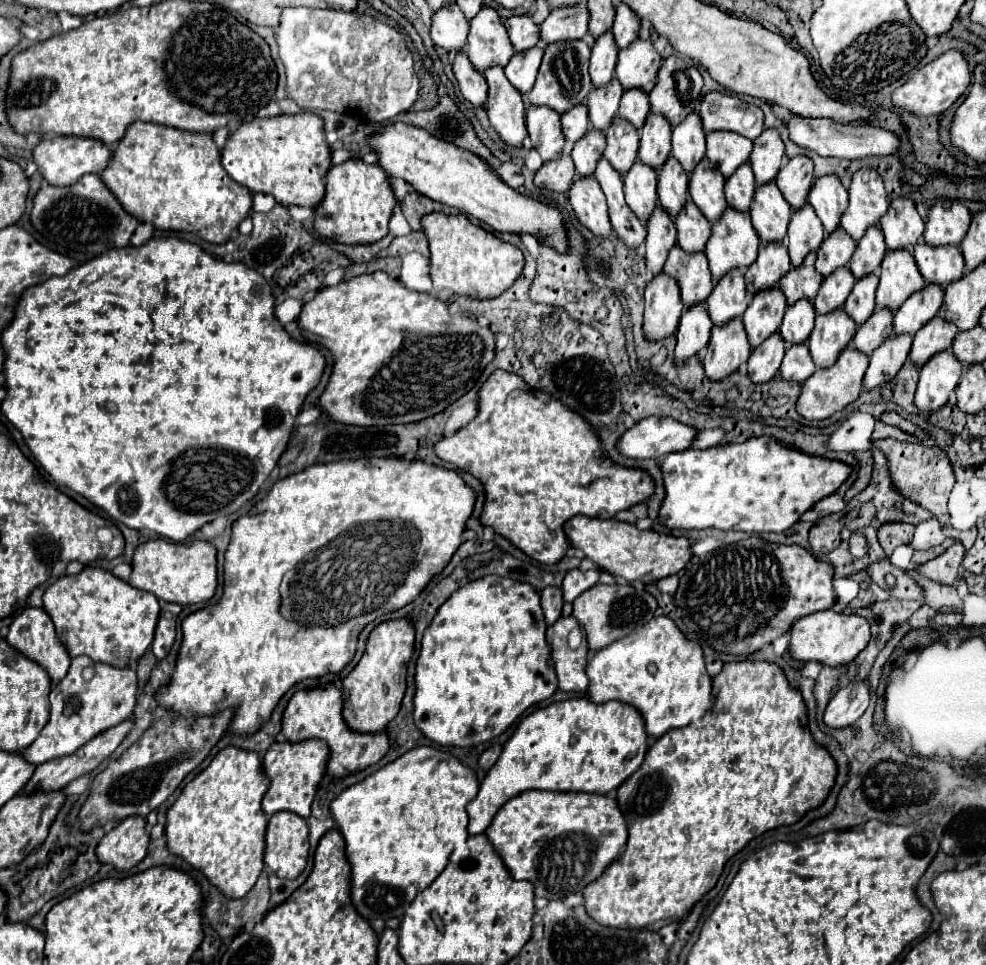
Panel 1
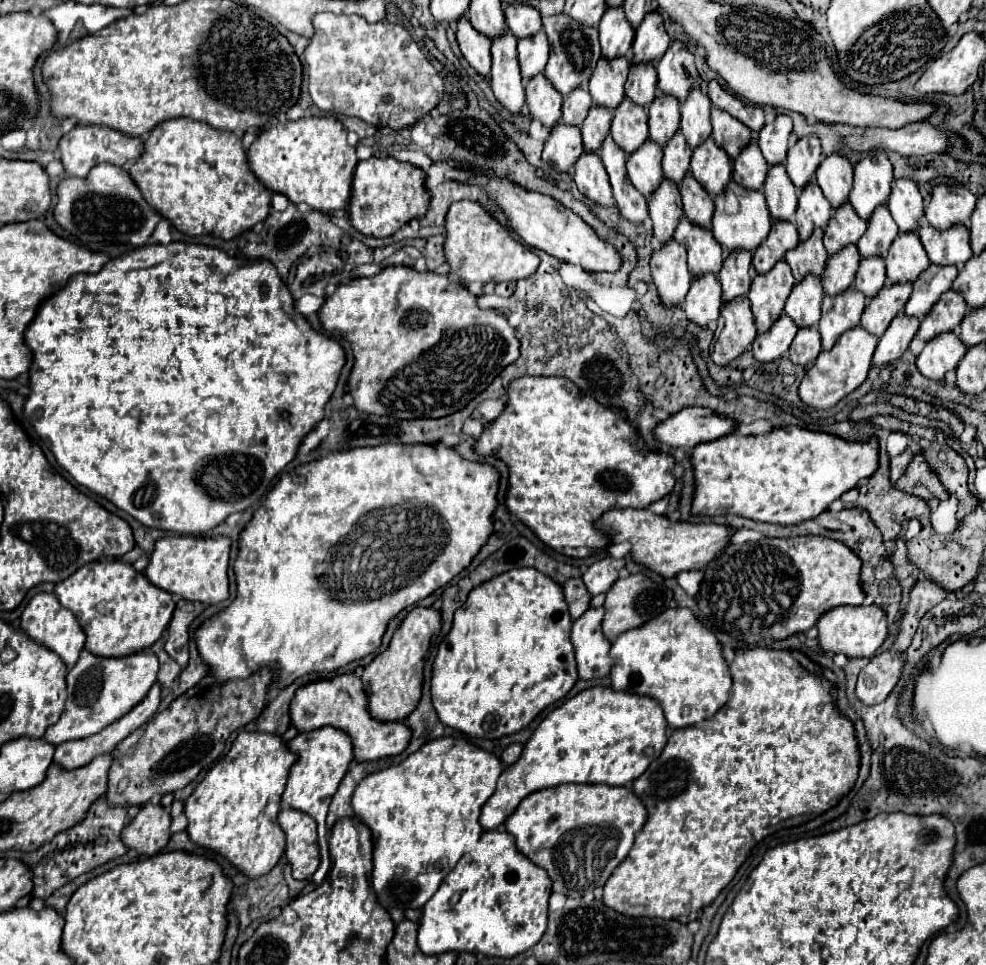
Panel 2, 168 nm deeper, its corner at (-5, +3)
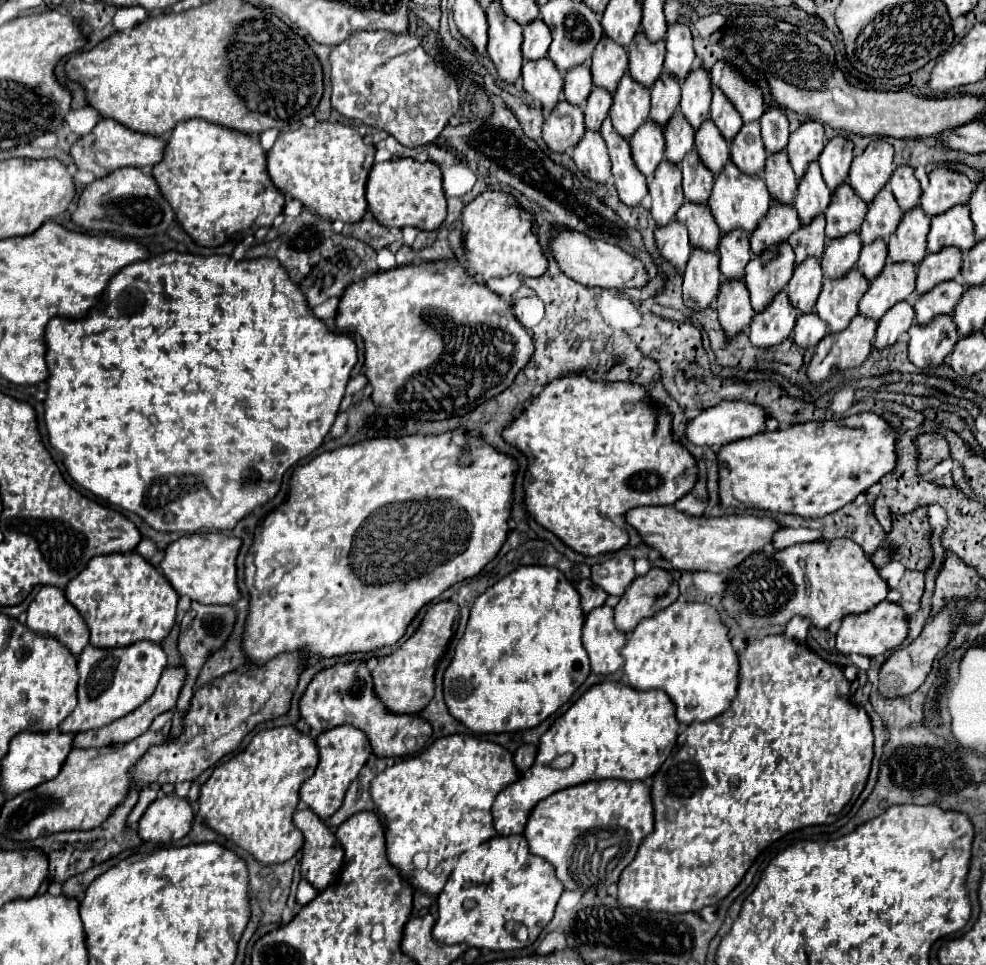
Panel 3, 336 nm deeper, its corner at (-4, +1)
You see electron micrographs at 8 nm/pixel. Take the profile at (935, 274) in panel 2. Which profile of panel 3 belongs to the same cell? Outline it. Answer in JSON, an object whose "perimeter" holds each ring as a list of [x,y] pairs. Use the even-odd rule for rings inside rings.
{"perimeter":[[[942,248],[940,252],[930,252],[918,264],[916,294],[928,292],[944,280],[954,280],[962,270],[962,252],[958,248]]]}

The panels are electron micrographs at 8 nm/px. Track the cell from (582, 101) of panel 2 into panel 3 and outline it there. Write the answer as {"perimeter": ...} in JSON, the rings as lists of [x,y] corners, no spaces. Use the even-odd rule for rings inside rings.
{"perimeter":[[[578,64],[578,66],[570,68],[570,72],[566,72],[564,96],[566,96],[566,100],[570,100],[570,104],[584,106],[592,88],[594,88],[594,84],[592,84],[592,76],[590,76],[590,68],[586,64]]]}

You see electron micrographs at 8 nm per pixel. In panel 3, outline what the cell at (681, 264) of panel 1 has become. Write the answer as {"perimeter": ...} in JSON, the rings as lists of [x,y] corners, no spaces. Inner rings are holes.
{"perimeter":[[[684,202],[680,206],[676,218],[686,224],[692,246],[706,248],[710,252],[716,250],[716,246],[720,242],[720,228],[718,228],[708,204]]]}

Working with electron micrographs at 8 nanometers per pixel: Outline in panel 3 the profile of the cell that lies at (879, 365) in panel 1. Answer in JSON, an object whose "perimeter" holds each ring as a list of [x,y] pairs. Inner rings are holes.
{"perimeter":[[[908,302],[894,304],[880,320],[874,336],[874,346],[878,350],[892,346],[902,332],[906,332],[914,324],[914,308]]]}

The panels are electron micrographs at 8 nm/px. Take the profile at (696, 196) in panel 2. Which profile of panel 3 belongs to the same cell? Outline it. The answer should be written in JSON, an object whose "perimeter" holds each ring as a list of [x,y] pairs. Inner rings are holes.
{"perimeter":[[[692,150],[684,156],[684,160],[680,162],[682,174],[684,174],[684,196],[688,202],[696,202],[696,204],[706,204],[712,192],[712,184],[714,184],[714,174],[704,166],[704,162],[700,160],[698,152]]]}

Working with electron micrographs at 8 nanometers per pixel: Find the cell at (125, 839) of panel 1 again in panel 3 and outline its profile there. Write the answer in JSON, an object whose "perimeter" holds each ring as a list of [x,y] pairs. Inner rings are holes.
{"perimeter":[[[168,794],[148,806],[138,822],[138,834],[144,842],[174,842],[190,832],[192,820],[194,812],[188,798]]]}

